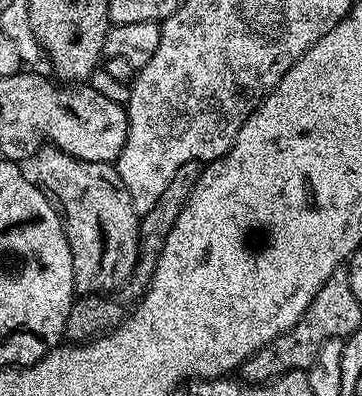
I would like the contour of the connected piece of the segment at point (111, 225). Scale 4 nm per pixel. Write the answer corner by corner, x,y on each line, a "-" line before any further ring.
50,144
39,147
34,155
35,174
44,194
55,203
63,221
63,231
69,240
69,252
73,252
73,280
79,296
107,296
115,289
126,287
131,279
135,261
139,258
139,220
141,215
133,208
129,192
123,186
119,173
110,162
90,162
71,156
61,148

